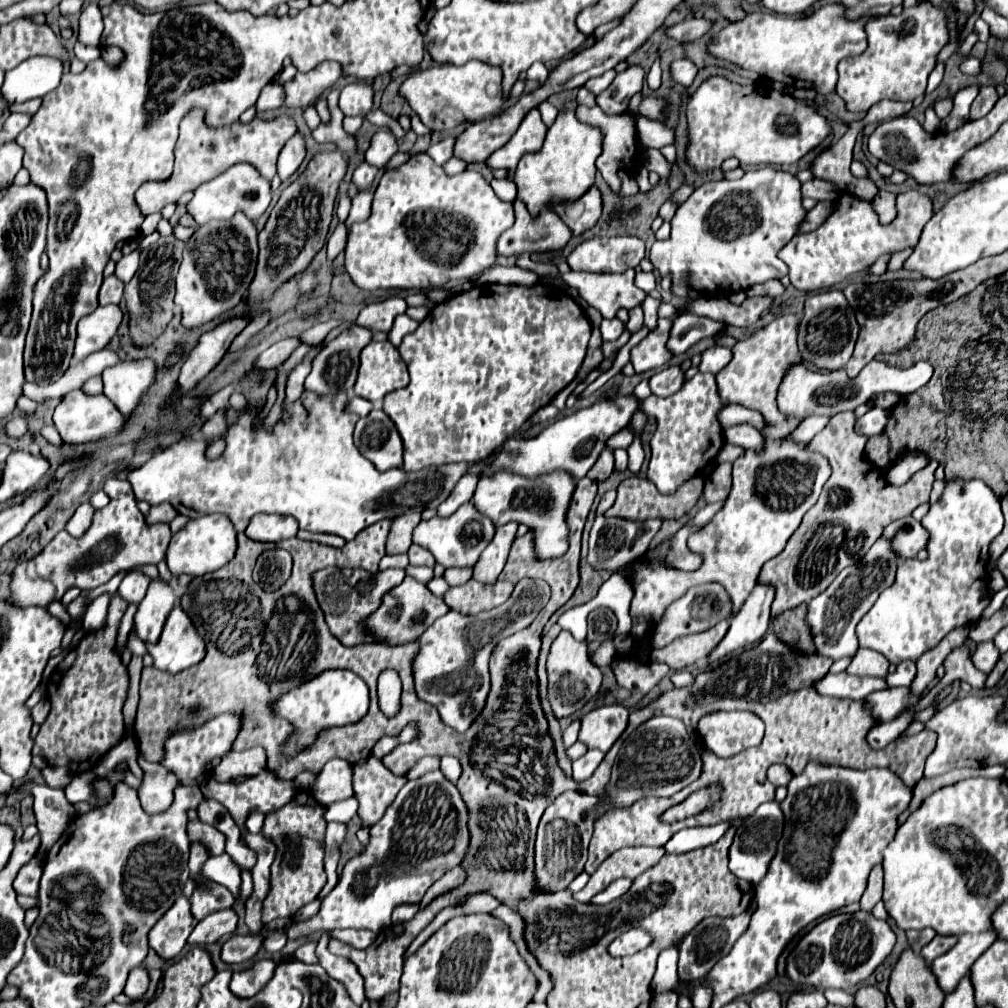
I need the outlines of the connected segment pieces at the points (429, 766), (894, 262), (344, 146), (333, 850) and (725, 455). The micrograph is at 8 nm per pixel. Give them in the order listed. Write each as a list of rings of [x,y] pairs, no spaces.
[[[424,757],[404,775],[406,779],[416,779],[416,777],[422,777],[424,773],[428,773],[428,771],[432,771],[432,769],[438,769],[440,767],[440,763],[424,763]]]
[[[907,248],[901,252],[893,254],[891,257],[889,263],[888,263],[888,270],[889,271],[896,271],[900,269],[906,259],[911,255],[913,252],[914,248]]]
[[[336,87],[328,93],[328,108],[332,113],[332,123],[324,125],[324,127],[319,125],[312,135],[317,142],[334,143],[338,149],[352,155],[352,153],[356,153],[356,143],[354,143],[354,137],[348,135],[343,129],[344,114],[338,106],[338,95],[340,95],[340,89],[336,89]]]
[[[328,823],[326,827],[326,837],[324,837],[324,869],[328,875],[328,883],[326,883],[319,893],[318,898],[323,899],[334,889],[338,875],[336,875],[336,867],[338,867],[338,859],[340,859],[340,845],[344,843],[346,837],[346,825],[342,823]]]
[[[722,445],[722,449],[720,449],[720,453],[718,453],[718,461],[728,461],[728,463],[732,463],[732,461],[736,461],[736,457],[742,453],[744,449],[742,447],[736,447],[736,445]]]

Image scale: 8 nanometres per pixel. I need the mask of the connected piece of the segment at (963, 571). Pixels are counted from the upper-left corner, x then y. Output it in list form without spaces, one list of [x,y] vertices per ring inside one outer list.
[[[952,477],[946,479],[942,497],[930,505],[930,511],[924,515],[922,525],[930,533],[928,559],[906,559],[896,573],[894,585],[880,593],[874,607],[862,617],[862,621],[856,627],[860,647],[868,647],[882,653],[894,665],[898,665],[904,659],[916,661],[920,653],[926,653],[928,649],[936,647],[936,643],[940,643],[946,633],[950,633],[956,627],[972,625],[982,617],[982,611],[990,603],[988,599],[982,599],[982,589],[986,587],[988,577],[988,545],[1004,527],[1004,515],[1000,509],[1000,499],[982,479]]]

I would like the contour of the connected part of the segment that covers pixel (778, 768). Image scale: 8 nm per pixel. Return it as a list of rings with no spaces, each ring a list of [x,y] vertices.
[[[772,765],[768,769],[768,779],[770,779],[772,785],[780,787],[780,785],[786,785],[792,779],[792,773],[784,765]]]

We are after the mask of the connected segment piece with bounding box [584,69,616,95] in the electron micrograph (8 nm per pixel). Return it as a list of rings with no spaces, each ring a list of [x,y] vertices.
[[[610,69],[608,73],[604,73],[604,75],[600,75],[600,77],[594,77],[594,79],[590,79],[584,87],[588,89],[588,91],[592,91],[594,95],[598,95],[600,91],[604,91],[610,83],[612,83],[612,79],[616,77],[616,71],[614,69]]]

